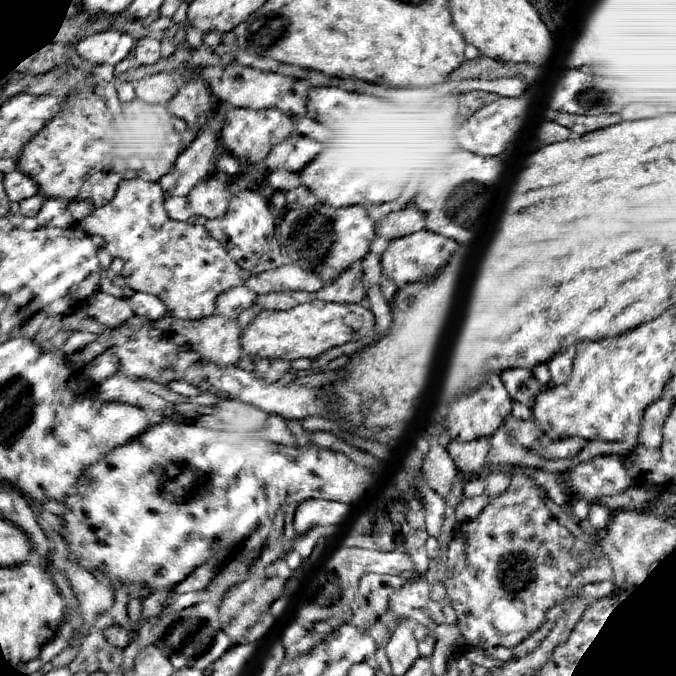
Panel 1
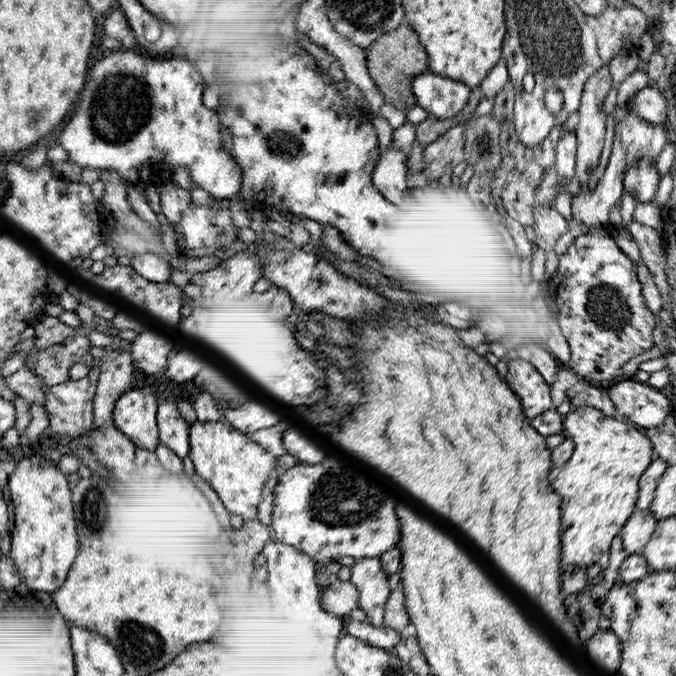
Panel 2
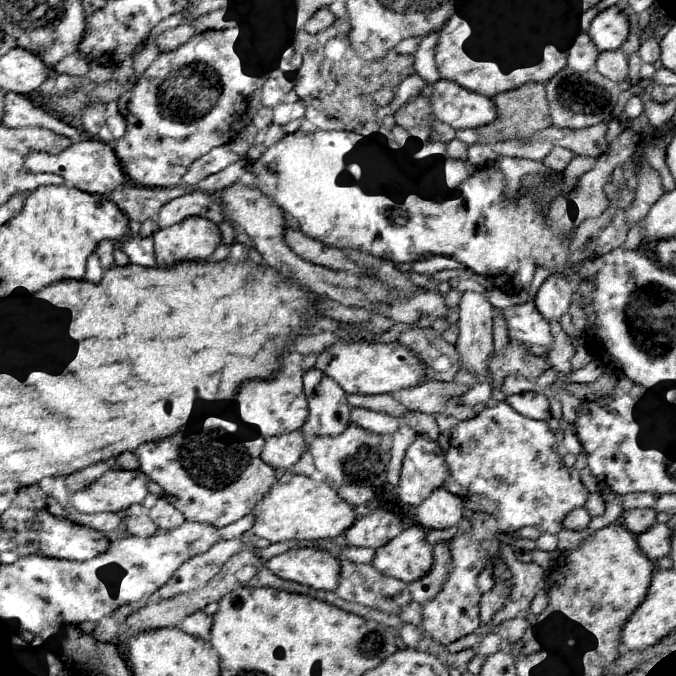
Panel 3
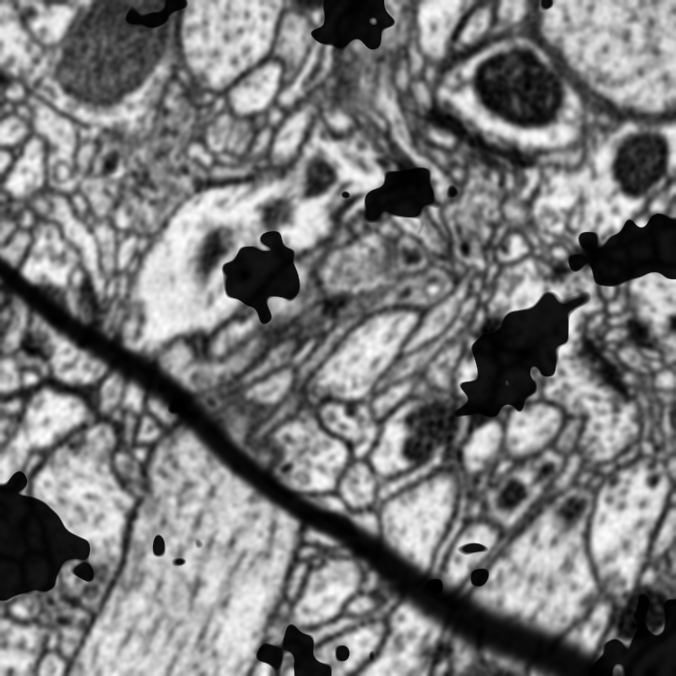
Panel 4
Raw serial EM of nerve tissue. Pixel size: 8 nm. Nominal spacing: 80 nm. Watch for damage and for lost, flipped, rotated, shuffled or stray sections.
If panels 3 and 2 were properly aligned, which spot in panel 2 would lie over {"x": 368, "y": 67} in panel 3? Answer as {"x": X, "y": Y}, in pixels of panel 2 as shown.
{"x": 508, "y": 139}

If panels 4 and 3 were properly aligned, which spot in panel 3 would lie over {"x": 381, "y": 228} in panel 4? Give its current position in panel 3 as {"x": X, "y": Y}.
{"x": 450, "y": 290}

